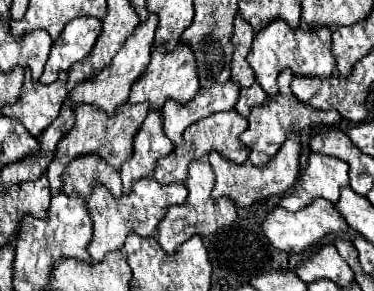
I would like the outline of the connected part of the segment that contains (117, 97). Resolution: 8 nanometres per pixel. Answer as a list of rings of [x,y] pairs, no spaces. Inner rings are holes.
[[[148,17],[146,21],[142,21],[134,33],[122,43],[122,49],[114,55],[112,63],[108,65],[108,69],[98,71],[94,77],[90,77],[90,81],[80,81],[72,91],[70,91],[70,105],[72,109],[80,103],[90,103],[96,105],[100,109],[104,109],[108,115],[114,115],[116,107],[128,101],[130,95],[130,87],[132,83],[144,73],[148,61],[150,61],[150,53],[152,53],[152,45],[154,45],[154,31],[158,27],[158,17]]]

